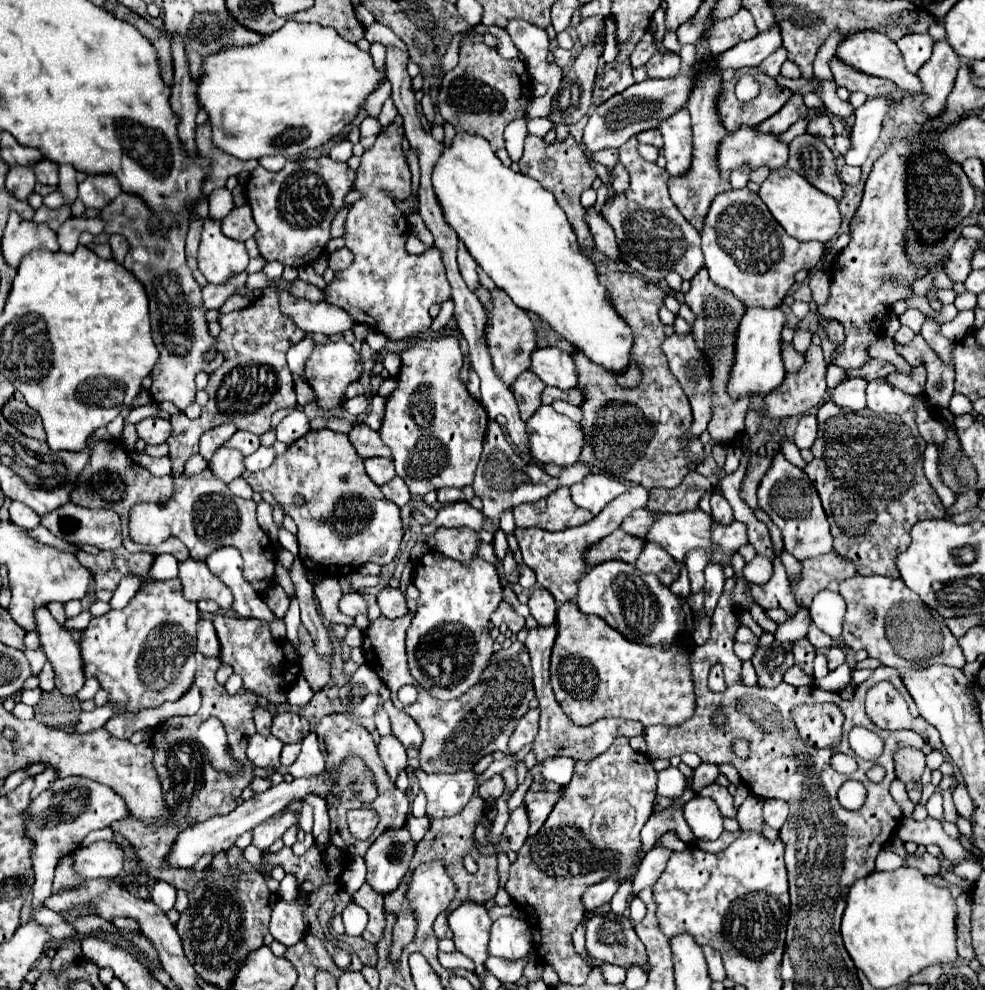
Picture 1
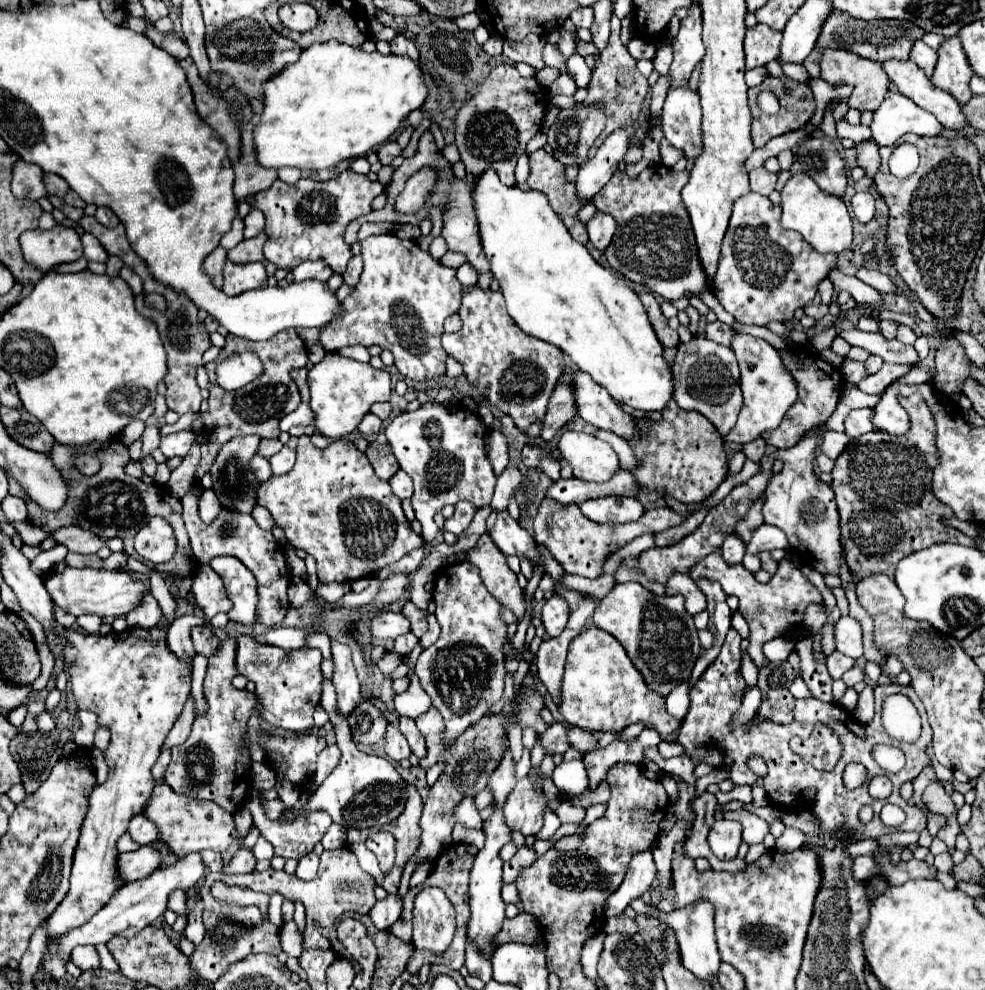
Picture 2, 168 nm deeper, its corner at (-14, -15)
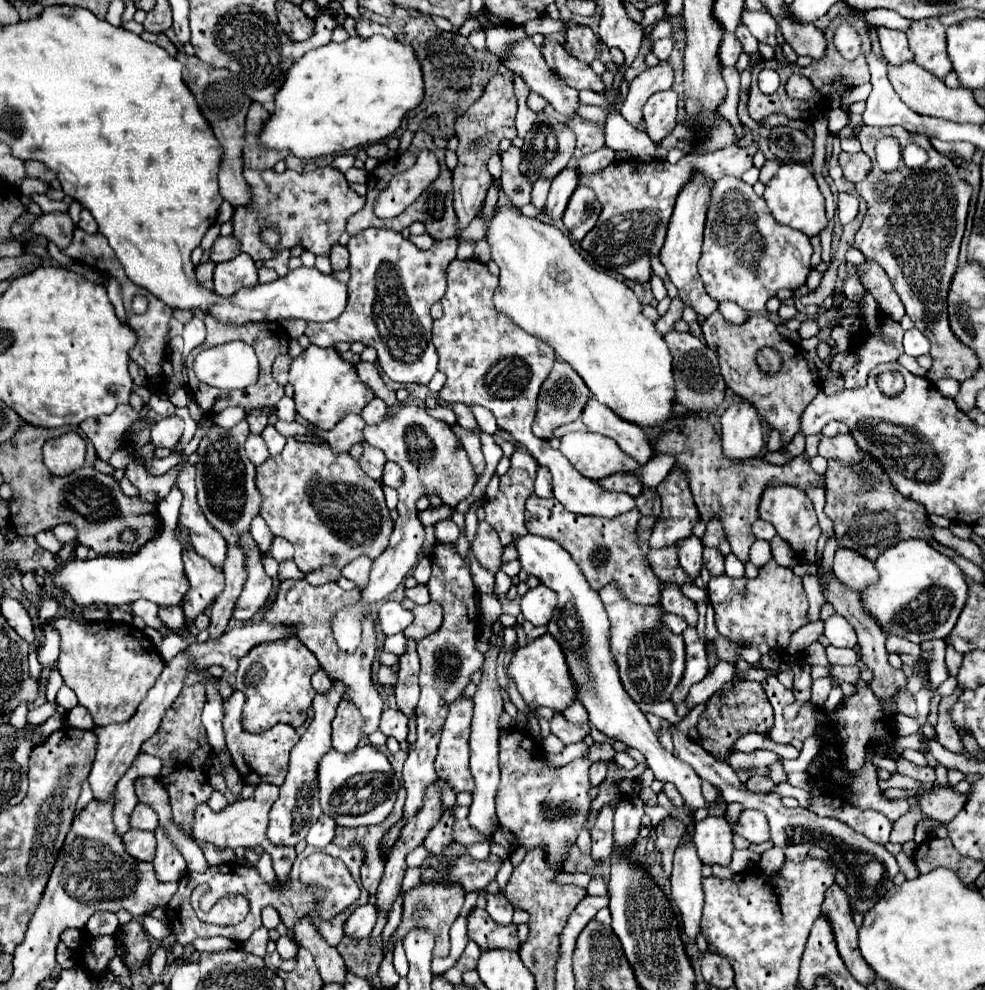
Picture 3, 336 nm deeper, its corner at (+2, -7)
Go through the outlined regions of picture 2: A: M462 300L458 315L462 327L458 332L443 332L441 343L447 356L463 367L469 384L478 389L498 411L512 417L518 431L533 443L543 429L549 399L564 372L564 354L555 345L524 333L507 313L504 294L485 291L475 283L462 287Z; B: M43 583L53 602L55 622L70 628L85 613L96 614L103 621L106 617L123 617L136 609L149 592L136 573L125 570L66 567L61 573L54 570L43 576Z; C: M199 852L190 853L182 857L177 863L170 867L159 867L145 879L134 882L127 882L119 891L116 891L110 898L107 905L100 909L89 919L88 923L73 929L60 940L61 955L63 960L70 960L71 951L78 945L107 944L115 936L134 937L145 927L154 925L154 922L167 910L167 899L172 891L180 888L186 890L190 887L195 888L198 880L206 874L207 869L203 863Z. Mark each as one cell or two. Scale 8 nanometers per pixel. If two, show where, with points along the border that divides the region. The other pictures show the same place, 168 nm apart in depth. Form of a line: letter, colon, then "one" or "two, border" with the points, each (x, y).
A: one
B: two, border (53, 604), (59, 605), (77, 617)
C: one

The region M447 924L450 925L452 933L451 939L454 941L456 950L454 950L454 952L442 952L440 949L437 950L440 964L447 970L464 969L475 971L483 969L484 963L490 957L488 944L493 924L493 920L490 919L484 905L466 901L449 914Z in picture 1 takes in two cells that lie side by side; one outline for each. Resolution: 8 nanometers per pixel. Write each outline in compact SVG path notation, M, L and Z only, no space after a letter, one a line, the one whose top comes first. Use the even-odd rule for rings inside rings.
M466 901L449 914L447 924L456 950L472 958L476 970L483 969L490 957L488 944L493 924L484 905Z
M439 949L437 950L437 955L440 964L447 970L476 970L472 958L466 956L466 954L462 954L462 952L458 950L454 950L454 952L442 952L442 950Z

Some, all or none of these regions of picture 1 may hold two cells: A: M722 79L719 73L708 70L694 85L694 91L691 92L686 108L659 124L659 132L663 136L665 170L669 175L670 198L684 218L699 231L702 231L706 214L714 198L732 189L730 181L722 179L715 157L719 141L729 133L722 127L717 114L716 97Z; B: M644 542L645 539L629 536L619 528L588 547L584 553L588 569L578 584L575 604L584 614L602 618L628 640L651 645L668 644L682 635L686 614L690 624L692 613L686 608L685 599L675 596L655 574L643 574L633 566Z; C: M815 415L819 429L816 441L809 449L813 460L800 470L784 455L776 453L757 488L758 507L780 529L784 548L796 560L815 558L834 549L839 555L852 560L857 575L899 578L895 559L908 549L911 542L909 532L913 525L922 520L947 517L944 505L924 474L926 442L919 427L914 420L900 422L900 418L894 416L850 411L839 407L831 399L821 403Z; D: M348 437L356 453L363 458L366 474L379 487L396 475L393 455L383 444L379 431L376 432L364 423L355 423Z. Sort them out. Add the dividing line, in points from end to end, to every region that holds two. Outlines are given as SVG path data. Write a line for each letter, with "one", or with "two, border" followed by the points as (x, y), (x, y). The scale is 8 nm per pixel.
A: two, border (687, 108), (692, 130), (691, 163), (689, 170), (683, 175), (669, 177)
B: two, border (632, 563), (612, 559), (588, 567)
C: two, border (803, 470), (818, 494), (829, 524), (830, 534), (833, 538), (833, 548)
D: two, border (363, 459), (375, 456), (392, 459)

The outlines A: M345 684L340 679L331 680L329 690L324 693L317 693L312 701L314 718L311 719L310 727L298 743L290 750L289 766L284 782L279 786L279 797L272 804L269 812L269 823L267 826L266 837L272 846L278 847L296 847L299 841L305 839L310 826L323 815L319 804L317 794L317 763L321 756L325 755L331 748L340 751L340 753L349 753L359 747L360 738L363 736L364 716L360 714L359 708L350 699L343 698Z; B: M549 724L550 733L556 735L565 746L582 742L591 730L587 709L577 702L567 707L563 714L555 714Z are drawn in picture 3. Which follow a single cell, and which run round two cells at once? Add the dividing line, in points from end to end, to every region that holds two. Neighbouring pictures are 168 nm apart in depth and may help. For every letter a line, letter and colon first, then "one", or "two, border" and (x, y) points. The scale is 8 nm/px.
A: two, border (342, 697), (330, 724), (330, 743), (332, 747)
B: two, border (563, 714), (573, 724), (588, 724)

